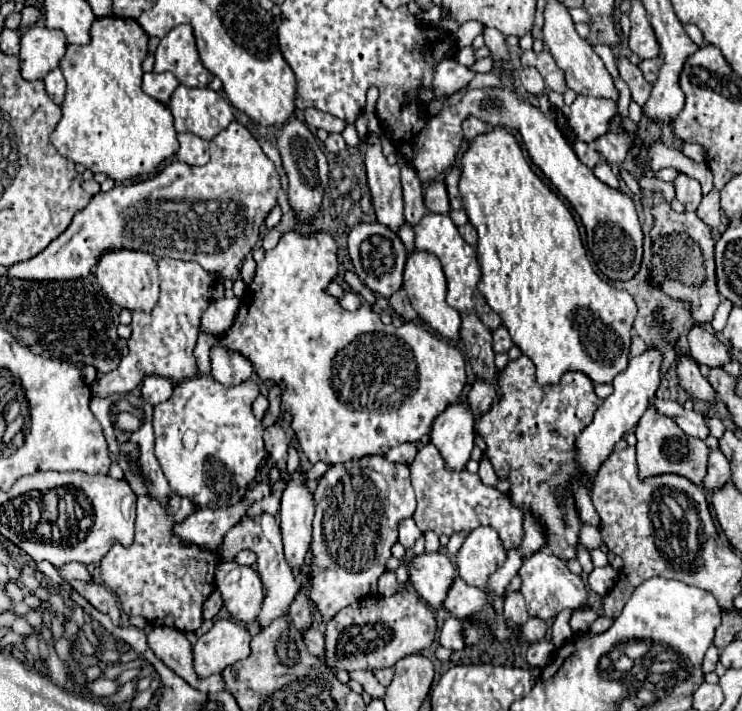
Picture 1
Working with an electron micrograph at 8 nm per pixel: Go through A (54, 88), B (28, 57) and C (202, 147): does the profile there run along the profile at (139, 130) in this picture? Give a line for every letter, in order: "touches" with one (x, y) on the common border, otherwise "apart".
A: touches (65, 84)
B: touches (62, 56)
C: touches (179, 145)

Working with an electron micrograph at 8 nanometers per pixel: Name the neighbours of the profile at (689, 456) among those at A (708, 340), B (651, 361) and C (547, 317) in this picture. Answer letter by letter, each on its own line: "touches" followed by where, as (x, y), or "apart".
A: apart
B: touches (640, 417)
C: apart

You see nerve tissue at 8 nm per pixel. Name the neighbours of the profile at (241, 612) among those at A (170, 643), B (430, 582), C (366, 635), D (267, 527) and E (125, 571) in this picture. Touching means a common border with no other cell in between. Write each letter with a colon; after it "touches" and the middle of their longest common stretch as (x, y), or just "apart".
A: apart
B: apart
C: apart
D: touches (263, 589)
E: touches (216, 574)

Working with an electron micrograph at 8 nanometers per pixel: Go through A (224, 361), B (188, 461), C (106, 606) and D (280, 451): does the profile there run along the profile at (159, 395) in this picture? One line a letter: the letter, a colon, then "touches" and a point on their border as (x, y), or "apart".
A: apart
B: touches (167, 398)
C: apart
D: apart

